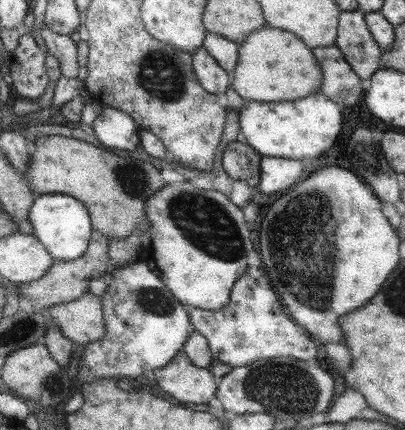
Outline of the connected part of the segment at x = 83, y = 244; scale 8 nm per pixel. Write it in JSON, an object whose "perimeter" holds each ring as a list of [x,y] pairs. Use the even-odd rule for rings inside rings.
{"perimeter":[[[71,194],[38,195],[30,210],[34,235],[46,246],[55,261],[74,261],[81,258],[89,248],[94,226],[90,211]]]}

